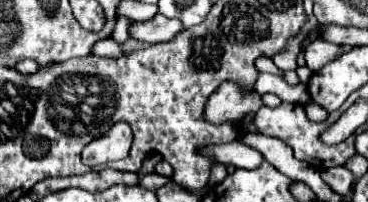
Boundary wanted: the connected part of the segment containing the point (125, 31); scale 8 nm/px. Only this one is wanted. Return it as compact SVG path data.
M121 17L121 19L117 19L117 25L115 25L115 31L113 31L111 37L113 37L117 43L125 43L125 41L129 41L129 39L131 39L129 27L131 27L133 23L135 23L135 21L129 19L129 17Z

